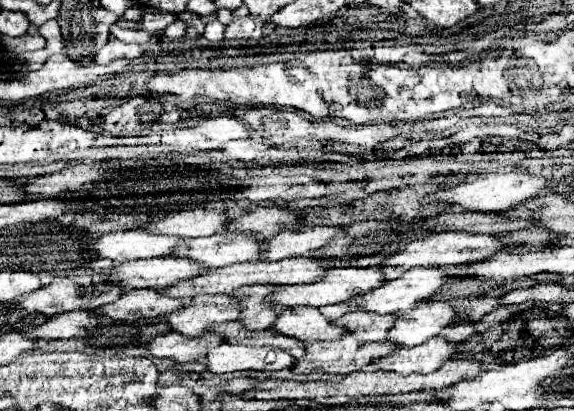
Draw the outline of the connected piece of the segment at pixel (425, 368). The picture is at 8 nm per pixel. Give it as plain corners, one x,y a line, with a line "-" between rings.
428,338
428,342
420,344
420,346
414,346
414,348
396,348
392,354
388,356
382,356
378,358
374,364
376,370
384,370
384,372
398,372
398,374
430,374
430,372
436,372
446,360
450,360
454,354
456,354
456,346
458,344
452,344
452,342
446,342
442,338

